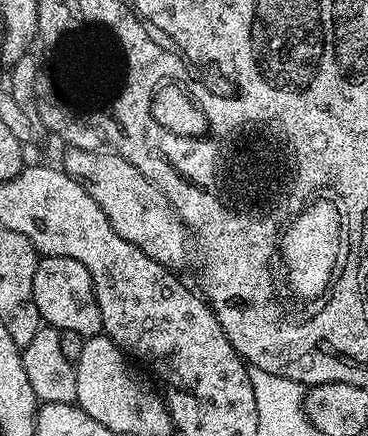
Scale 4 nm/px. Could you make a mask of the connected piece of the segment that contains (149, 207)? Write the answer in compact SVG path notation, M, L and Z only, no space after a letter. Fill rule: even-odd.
M67 148L65 152L60 162L61 168L72 179L76 179L76 183L80 183L80 187L84 187L92 199L96 199L100 211L104 211L108 223L112 223L116 235L140 247L148 259L156 259L156 263L165 269L178 271L185 263L186 252L190 249L186 242L186 224L178 218L177 211L150 178L142 174L141 168L133 160L125 161L126 157L118 151L106 153L102 149L80 151Z

